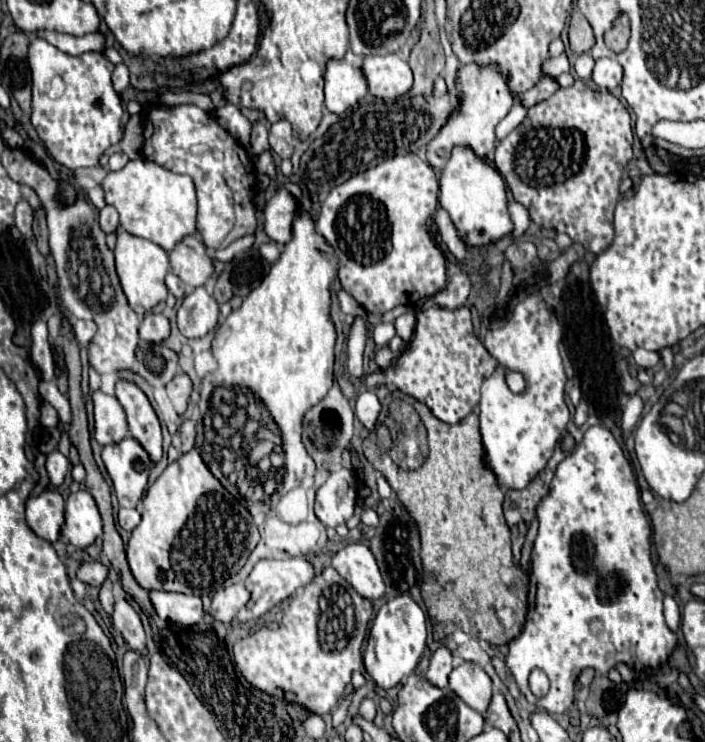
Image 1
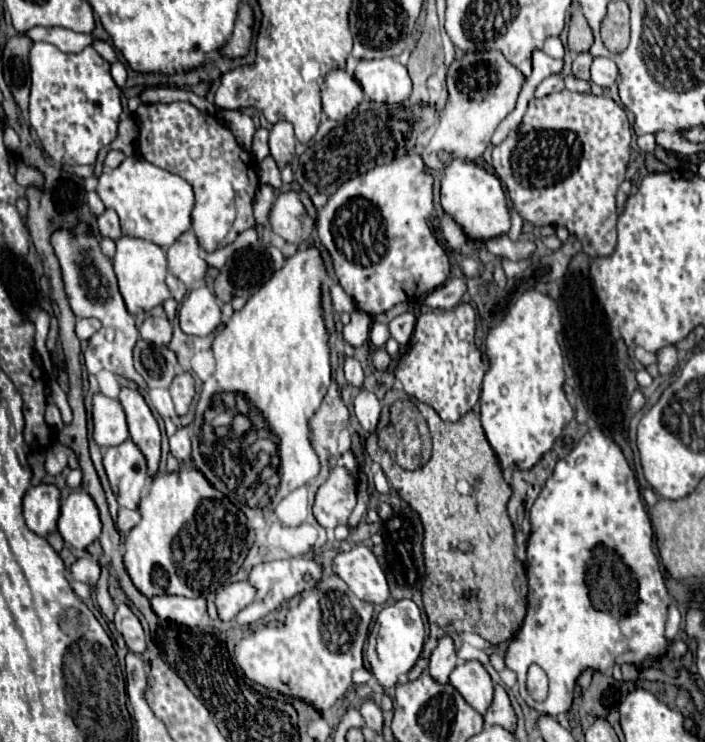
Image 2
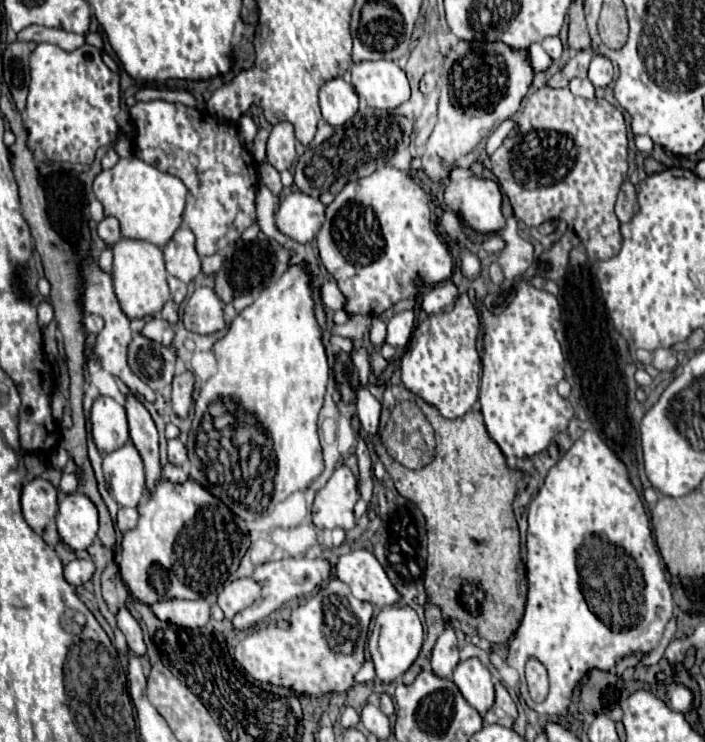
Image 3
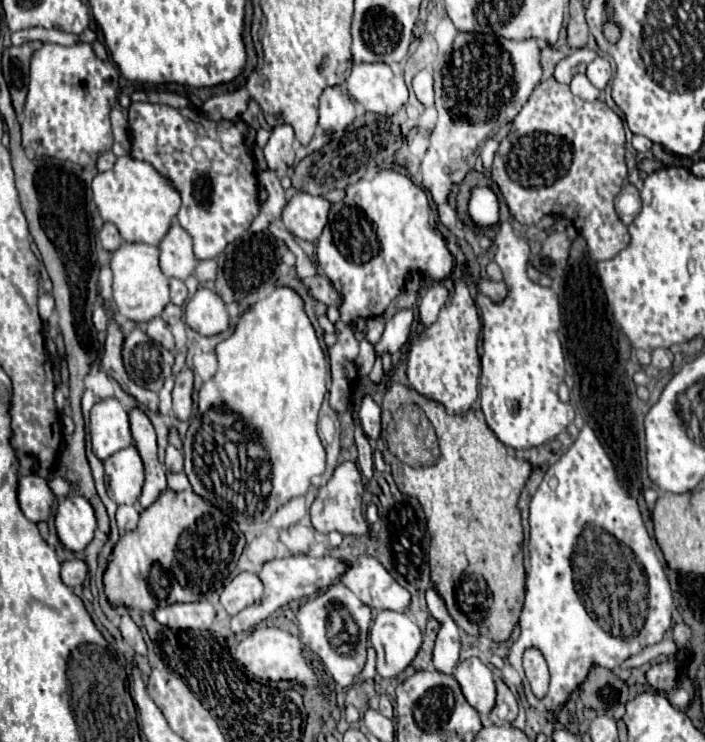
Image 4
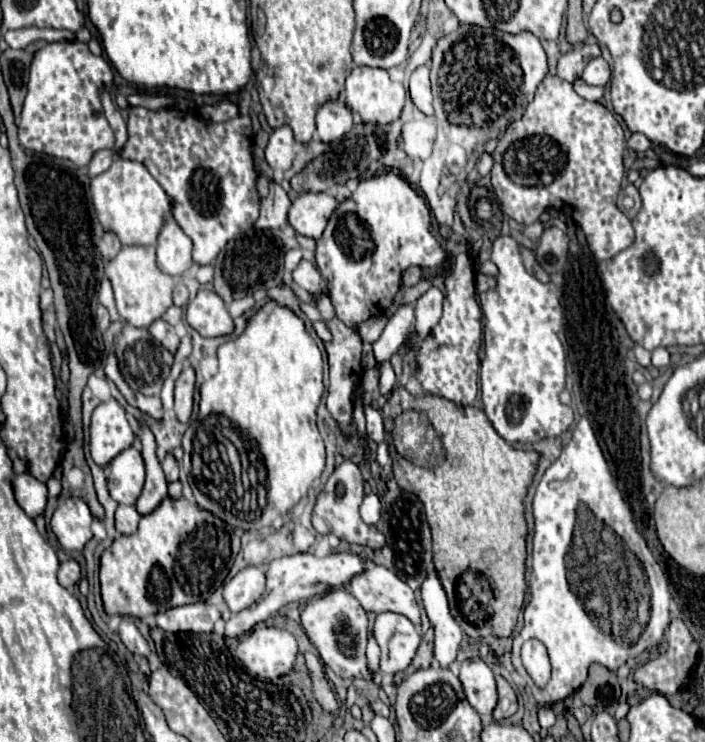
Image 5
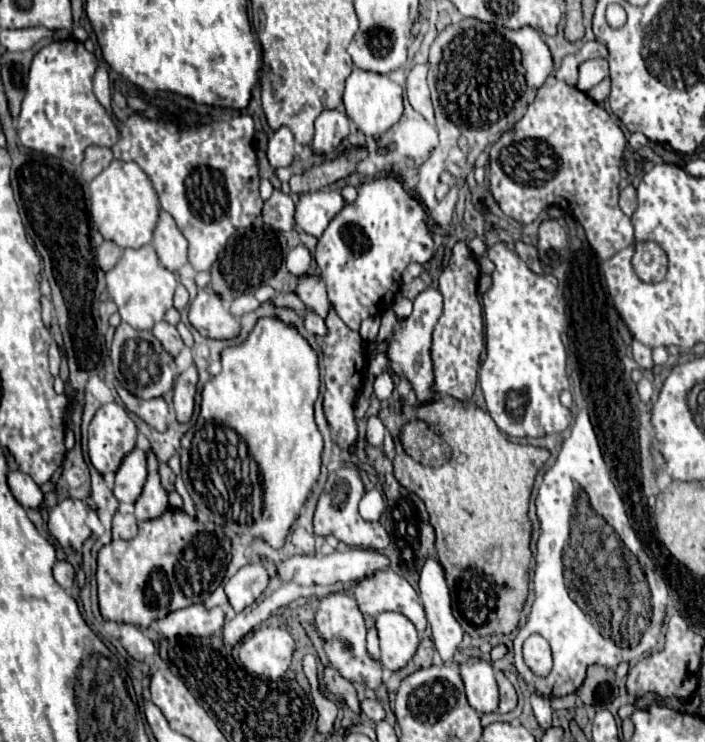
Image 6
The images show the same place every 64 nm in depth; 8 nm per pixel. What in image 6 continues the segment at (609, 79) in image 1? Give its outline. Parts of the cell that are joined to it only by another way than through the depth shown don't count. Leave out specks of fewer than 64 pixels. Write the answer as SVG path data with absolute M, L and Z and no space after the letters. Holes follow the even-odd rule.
M592 58L578 66L578 88L582 92L588 92L598 82L602 82L608 76L608 60L604 58Z

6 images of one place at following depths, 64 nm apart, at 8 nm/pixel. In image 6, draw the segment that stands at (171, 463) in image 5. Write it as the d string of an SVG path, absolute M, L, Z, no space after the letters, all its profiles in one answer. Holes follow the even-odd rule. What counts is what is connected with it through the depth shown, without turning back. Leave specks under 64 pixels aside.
M162 464L162 466L160 466L160 484L162 484L162 488L164 488L168 494L174 490L174 480L176 480L176 476L174 476L174 472L168 468L168 464Z

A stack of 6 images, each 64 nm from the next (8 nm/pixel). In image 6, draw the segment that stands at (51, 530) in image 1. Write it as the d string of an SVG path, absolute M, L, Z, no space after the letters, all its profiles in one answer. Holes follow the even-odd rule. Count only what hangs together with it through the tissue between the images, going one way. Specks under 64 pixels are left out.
M14 470L8 472L8 486L14 494L14 498L24 506L24 508L38 508L42 502L42 492L38 484L24 472Z

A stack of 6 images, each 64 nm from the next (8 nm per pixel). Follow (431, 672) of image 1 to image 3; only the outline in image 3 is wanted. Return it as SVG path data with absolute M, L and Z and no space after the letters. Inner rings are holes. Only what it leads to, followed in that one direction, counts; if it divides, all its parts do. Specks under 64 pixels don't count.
M446 628L438 640L436 646L432 650L432 670L442 676L442 678L450 678L452 670L458 664L458 644L456 644L456 634L452 628Z

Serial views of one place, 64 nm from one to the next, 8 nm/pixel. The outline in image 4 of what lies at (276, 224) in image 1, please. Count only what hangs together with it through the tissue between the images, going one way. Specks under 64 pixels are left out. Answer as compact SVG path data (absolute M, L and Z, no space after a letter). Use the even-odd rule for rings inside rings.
M296 192L282 212L282 222L294 236L316 242L320 232L324 230L328 210L328 198L308 196L308 192Z

